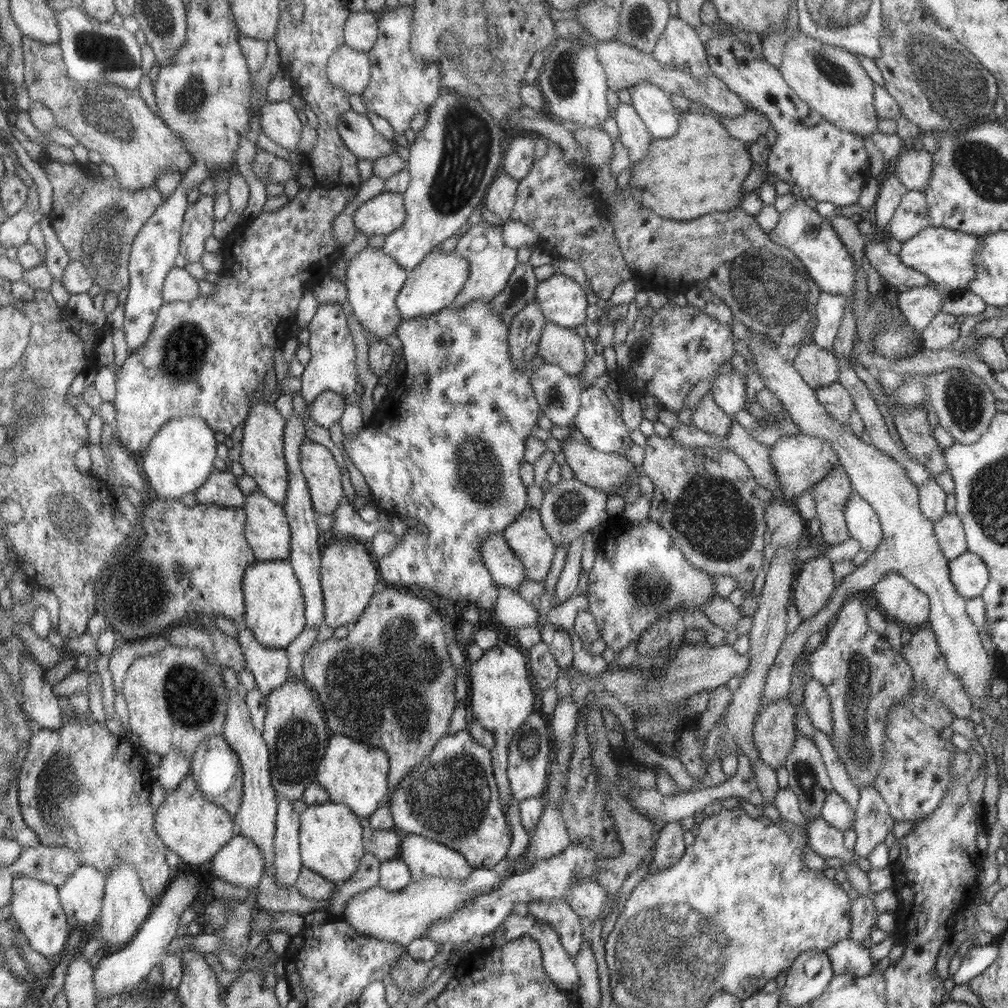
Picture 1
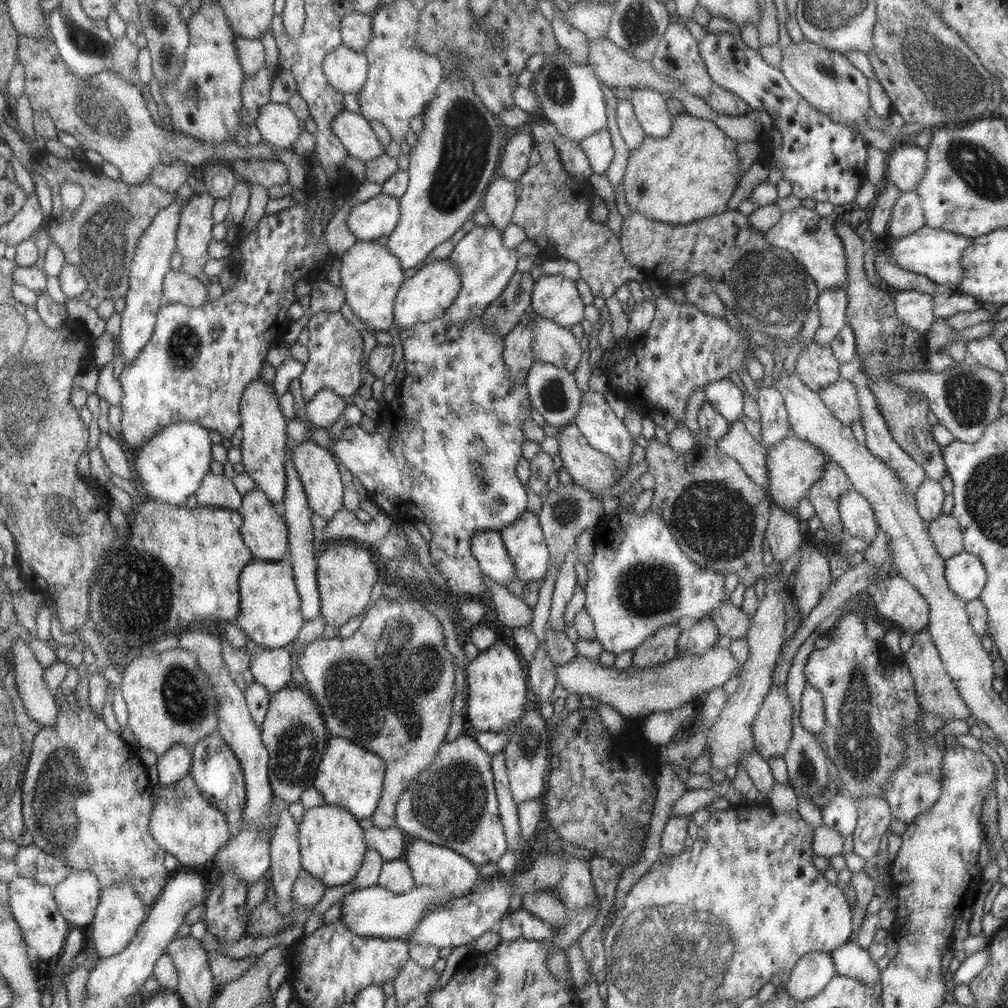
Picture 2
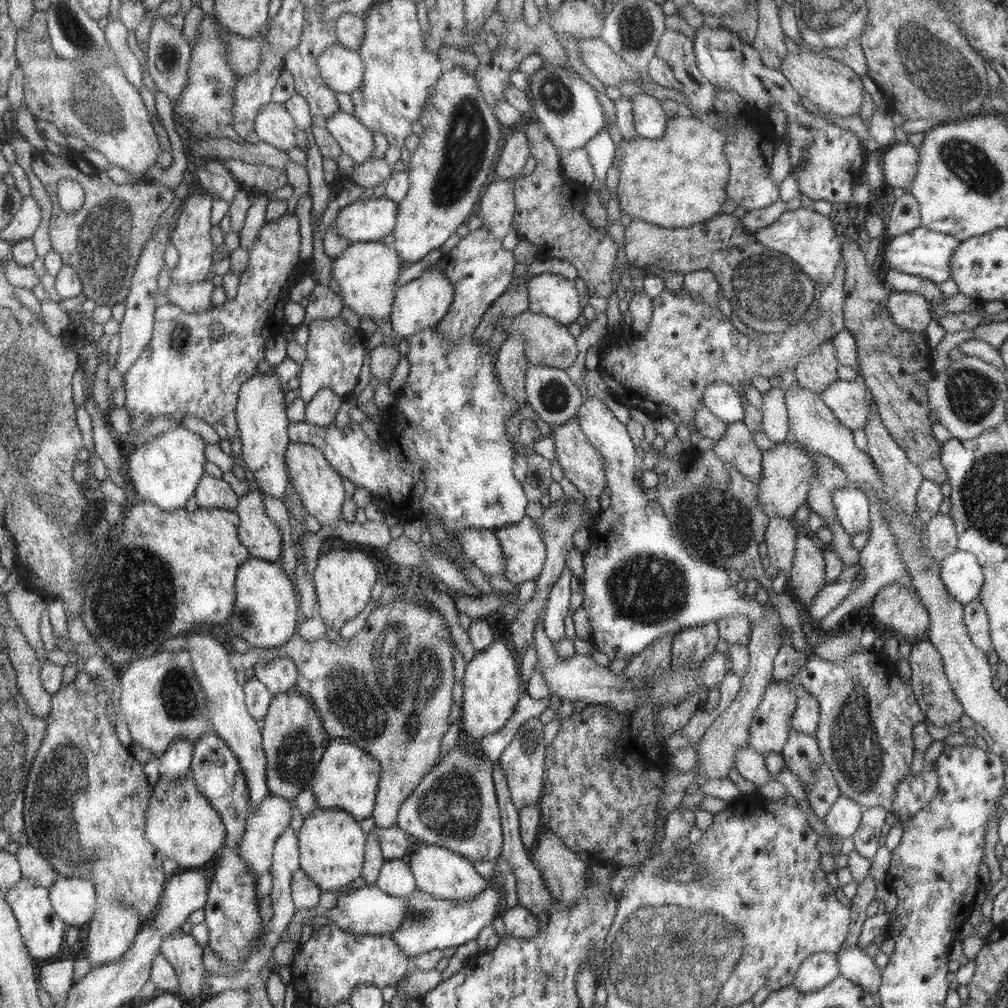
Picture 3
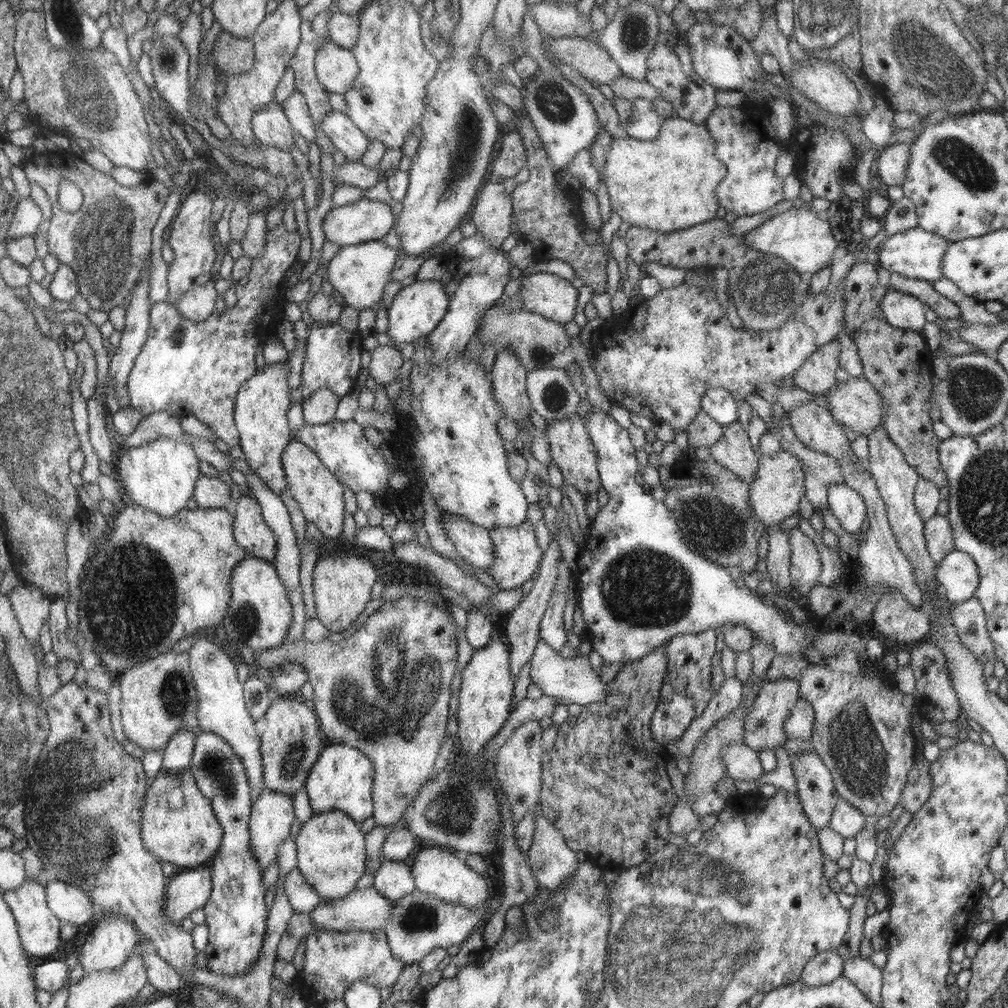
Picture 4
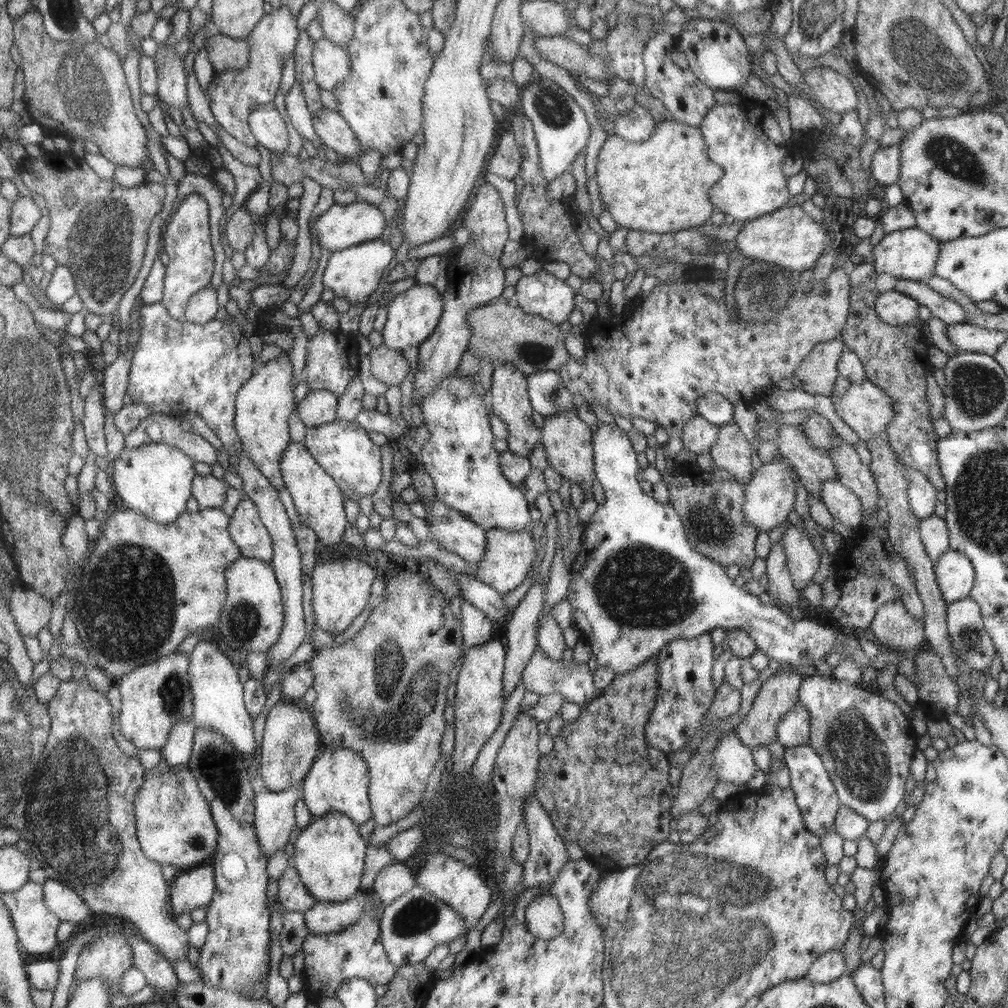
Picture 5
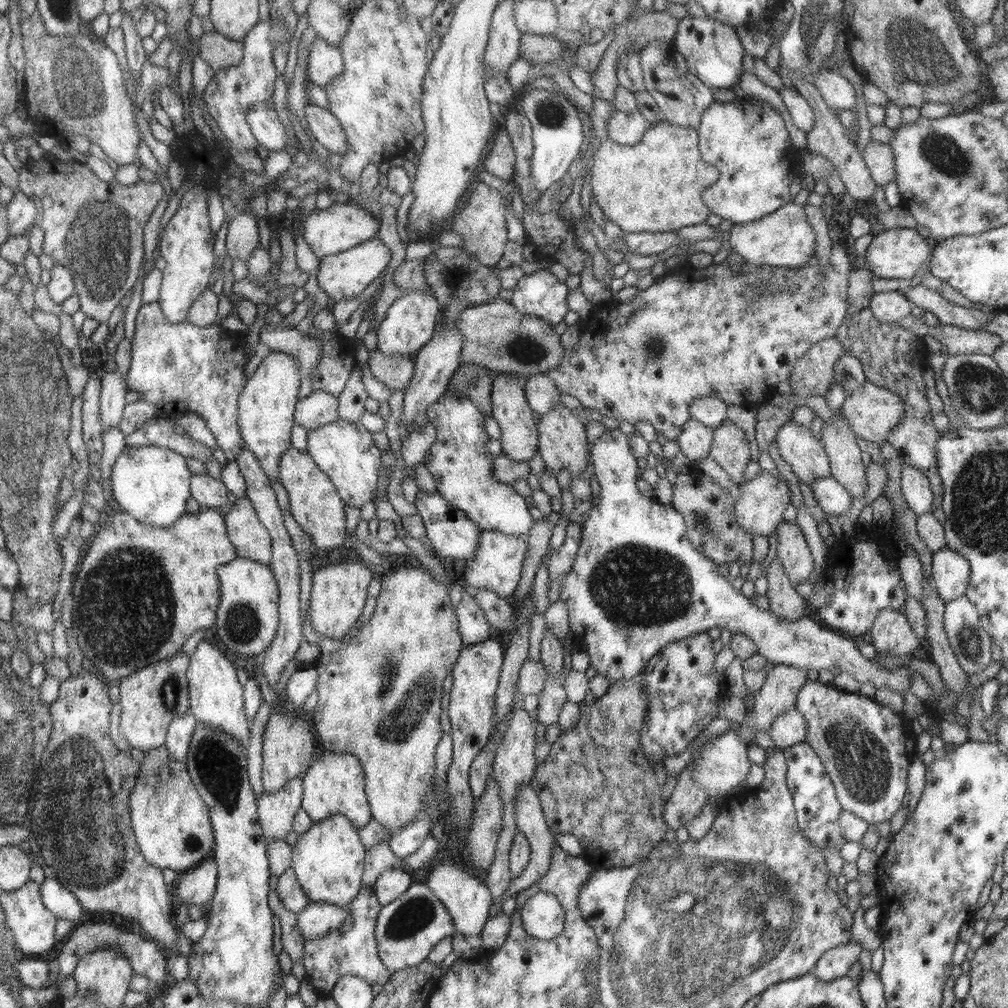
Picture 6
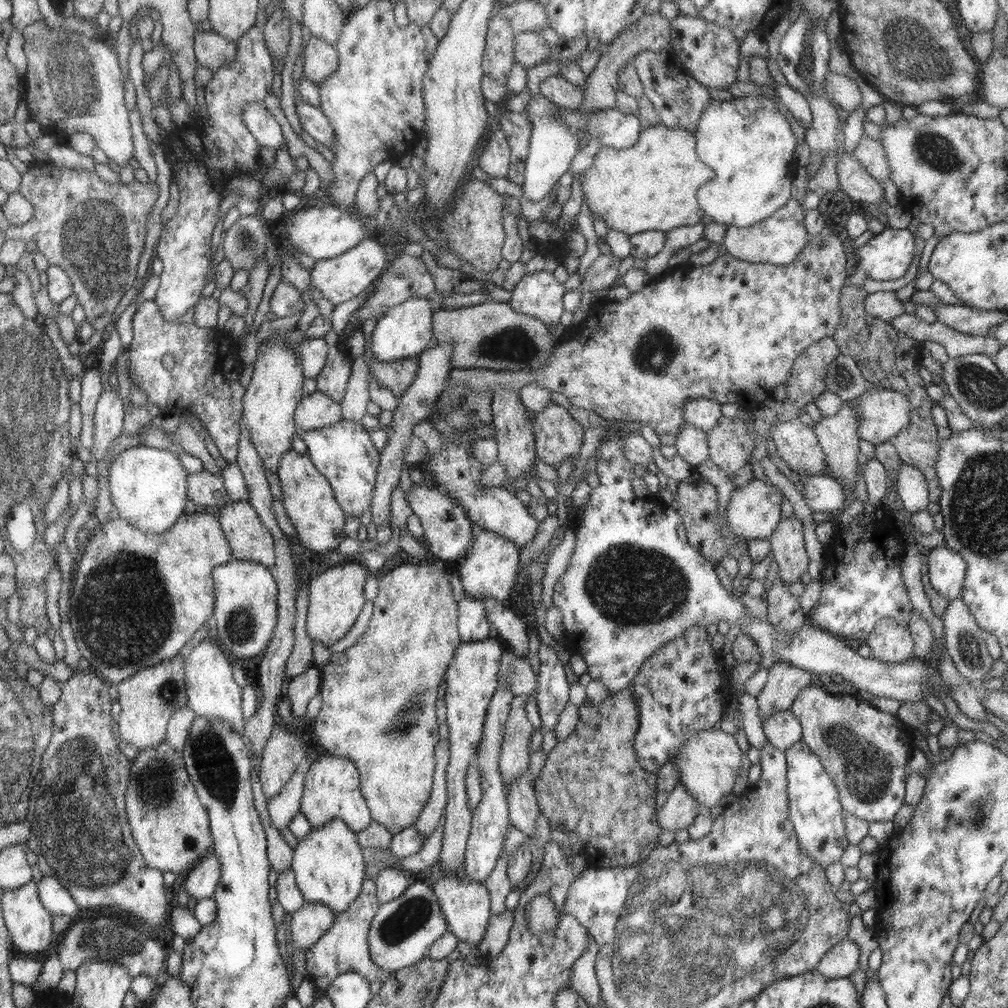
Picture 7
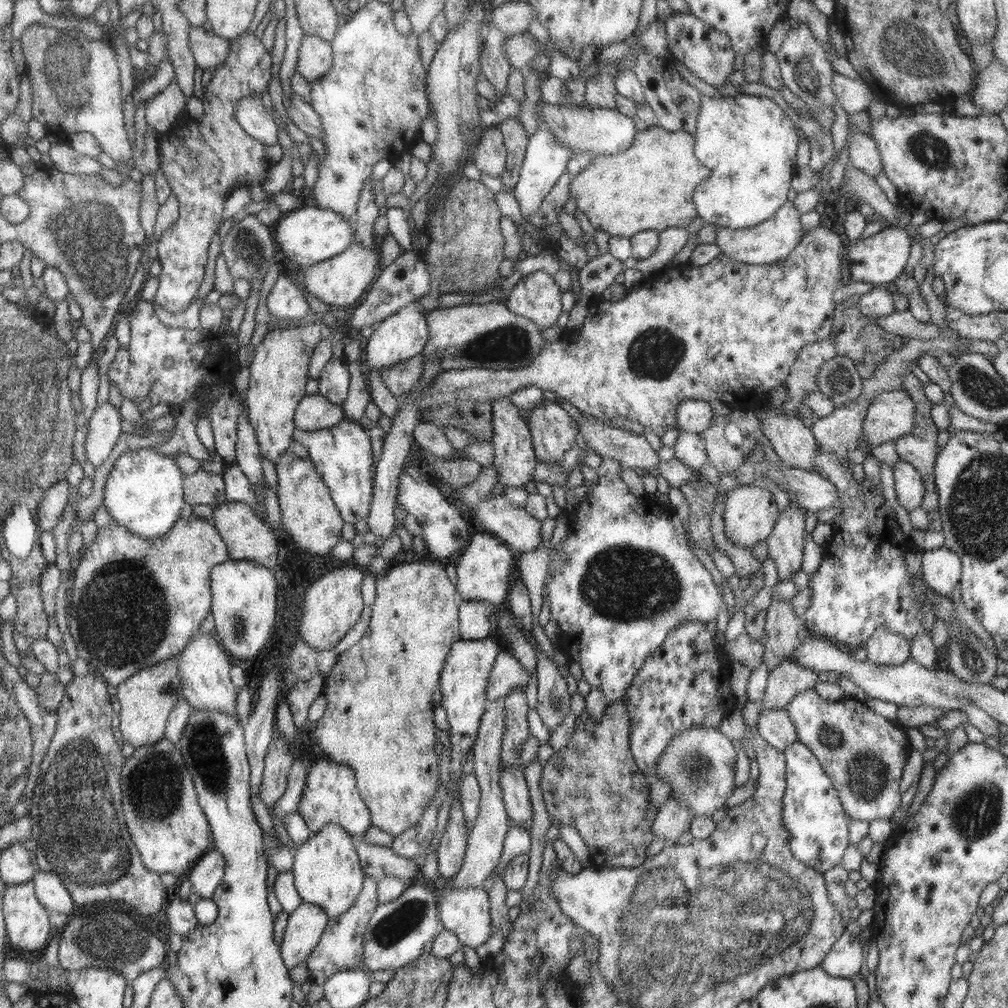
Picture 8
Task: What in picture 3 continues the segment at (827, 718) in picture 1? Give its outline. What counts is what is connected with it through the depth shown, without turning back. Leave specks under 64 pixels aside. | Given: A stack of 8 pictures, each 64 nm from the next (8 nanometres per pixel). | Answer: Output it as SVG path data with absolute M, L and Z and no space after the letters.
M798 686L795 690L798 695L798 706L792 718L791 727L804 735L813 736L819 728L820 707L818 698Z

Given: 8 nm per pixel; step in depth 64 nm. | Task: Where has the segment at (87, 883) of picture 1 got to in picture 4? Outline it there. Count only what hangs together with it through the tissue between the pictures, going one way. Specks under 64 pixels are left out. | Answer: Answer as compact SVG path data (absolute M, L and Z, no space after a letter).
M49 880L47 887L47 905L64 919L65 923L79 926L97 916L97 909L90 894L83 887L74 886L61 880Z

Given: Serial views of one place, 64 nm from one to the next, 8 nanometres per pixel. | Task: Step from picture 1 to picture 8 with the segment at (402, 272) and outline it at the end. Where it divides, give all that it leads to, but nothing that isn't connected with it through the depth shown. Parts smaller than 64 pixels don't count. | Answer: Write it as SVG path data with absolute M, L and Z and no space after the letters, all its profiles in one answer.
M357 240L348 245L348 248L338 256L310 267L303 267L299 270L299 274L304 278L302 288L312 296L316 296L324 304L348 310L364 294L368 284L374 280L376 268L378 268L376 252L371 246L363 246L363 243Z

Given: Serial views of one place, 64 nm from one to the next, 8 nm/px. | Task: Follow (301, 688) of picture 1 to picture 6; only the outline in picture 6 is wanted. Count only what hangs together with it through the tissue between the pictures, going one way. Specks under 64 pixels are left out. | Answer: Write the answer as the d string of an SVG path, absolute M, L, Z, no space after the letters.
M274 707L269 714L269 719L263 732L263 767L261 777L265 792L276 793L288 782L301 776L300 772L304 772L308 762L314 760L312 752L314 752L314 742L312 742L312 732L310 732L308 722L304 722L300 718L288 720L286 716L276 714Z

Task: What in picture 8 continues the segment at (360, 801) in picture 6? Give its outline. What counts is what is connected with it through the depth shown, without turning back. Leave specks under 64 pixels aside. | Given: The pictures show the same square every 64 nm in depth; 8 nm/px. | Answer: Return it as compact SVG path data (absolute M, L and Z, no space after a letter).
M334 759L320 760L314 763L307 774L307 784L303 788L302 800L297 813L313 832L320 832L333 822L343 827L348 834L363 836L372 822L371 811L358 791L355 769Z

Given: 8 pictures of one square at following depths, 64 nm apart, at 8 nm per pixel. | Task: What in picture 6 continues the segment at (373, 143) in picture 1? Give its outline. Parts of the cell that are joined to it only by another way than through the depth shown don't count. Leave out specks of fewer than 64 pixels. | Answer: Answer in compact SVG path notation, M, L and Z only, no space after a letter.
M308 103L304 106L304 117L308 121L310 133L329 152L337 152L341 155L350 149L347 132L330 110Z

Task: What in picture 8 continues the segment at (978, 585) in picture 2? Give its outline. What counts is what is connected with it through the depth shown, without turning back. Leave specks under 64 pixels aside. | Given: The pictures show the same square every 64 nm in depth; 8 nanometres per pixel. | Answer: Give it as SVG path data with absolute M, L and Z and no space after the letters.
M949 548L927 550L922 555L922 576L927 586L939 595L952 596L959 584L962 563Z

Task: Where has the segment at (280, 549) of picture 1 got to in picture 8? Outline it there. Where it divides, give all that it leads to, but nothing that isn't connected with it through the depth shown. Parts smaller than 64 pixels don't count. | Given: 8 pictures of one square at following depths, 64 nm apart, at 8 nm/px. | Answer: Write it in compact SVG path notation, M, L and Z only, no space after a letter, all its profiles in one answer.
M226 501L222 505L215 506L211 514L211 522L218 528L220 535L227 544L231 559L235 561L252 561L262 566L273 567L278 562L278 540L272 534L270 525L242 502Z

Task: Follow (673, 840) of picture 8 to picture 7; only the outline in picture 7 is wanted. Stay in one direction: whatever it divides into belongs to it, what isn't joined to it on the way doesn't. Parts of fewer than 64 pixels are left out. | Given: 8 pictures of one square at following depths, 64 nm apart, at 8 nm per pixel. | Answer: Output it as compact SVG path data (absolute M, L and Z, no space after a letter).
M678 782L660 808L659 822L664 832L678 832L688 828L700 811L697 800Z

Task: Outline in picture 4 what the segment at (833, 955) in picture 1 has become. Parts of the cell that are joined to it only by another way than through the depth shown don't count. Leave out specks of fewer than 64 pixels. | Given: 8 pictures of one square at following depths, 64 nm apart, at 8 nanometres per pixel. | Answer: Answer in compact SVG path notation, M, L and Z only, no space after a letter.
M866 950L858 952L856 957L850 957L850 959L844 960L842 976L850 979L856 987L864 991L868 999L876 1007L881 1007L881 991L883 986L882 970L872 964Z

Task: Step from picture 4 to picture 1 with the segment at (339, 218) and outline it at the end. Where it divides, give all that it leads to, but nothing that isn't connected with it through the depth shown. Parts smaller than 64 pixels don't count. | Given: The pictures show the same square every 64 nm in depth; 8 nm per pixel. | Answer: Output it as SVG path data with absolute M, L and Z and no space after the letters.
M385 190L362 204L354 212L354 226L369 238L372 235L388 236L406 221L407 209L403 194Z

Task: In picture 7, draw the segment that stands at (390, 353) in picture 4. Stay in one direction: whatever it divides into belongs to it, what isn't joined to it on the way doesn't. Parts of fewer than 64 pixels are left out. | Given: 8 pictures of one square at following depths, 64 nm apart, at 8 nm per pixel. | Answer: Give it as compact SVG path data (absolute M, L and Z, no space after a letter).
M416 357L400 358L390 362L371 359L369 367L371 376L396 397L407 392L419 372L419 362Z

